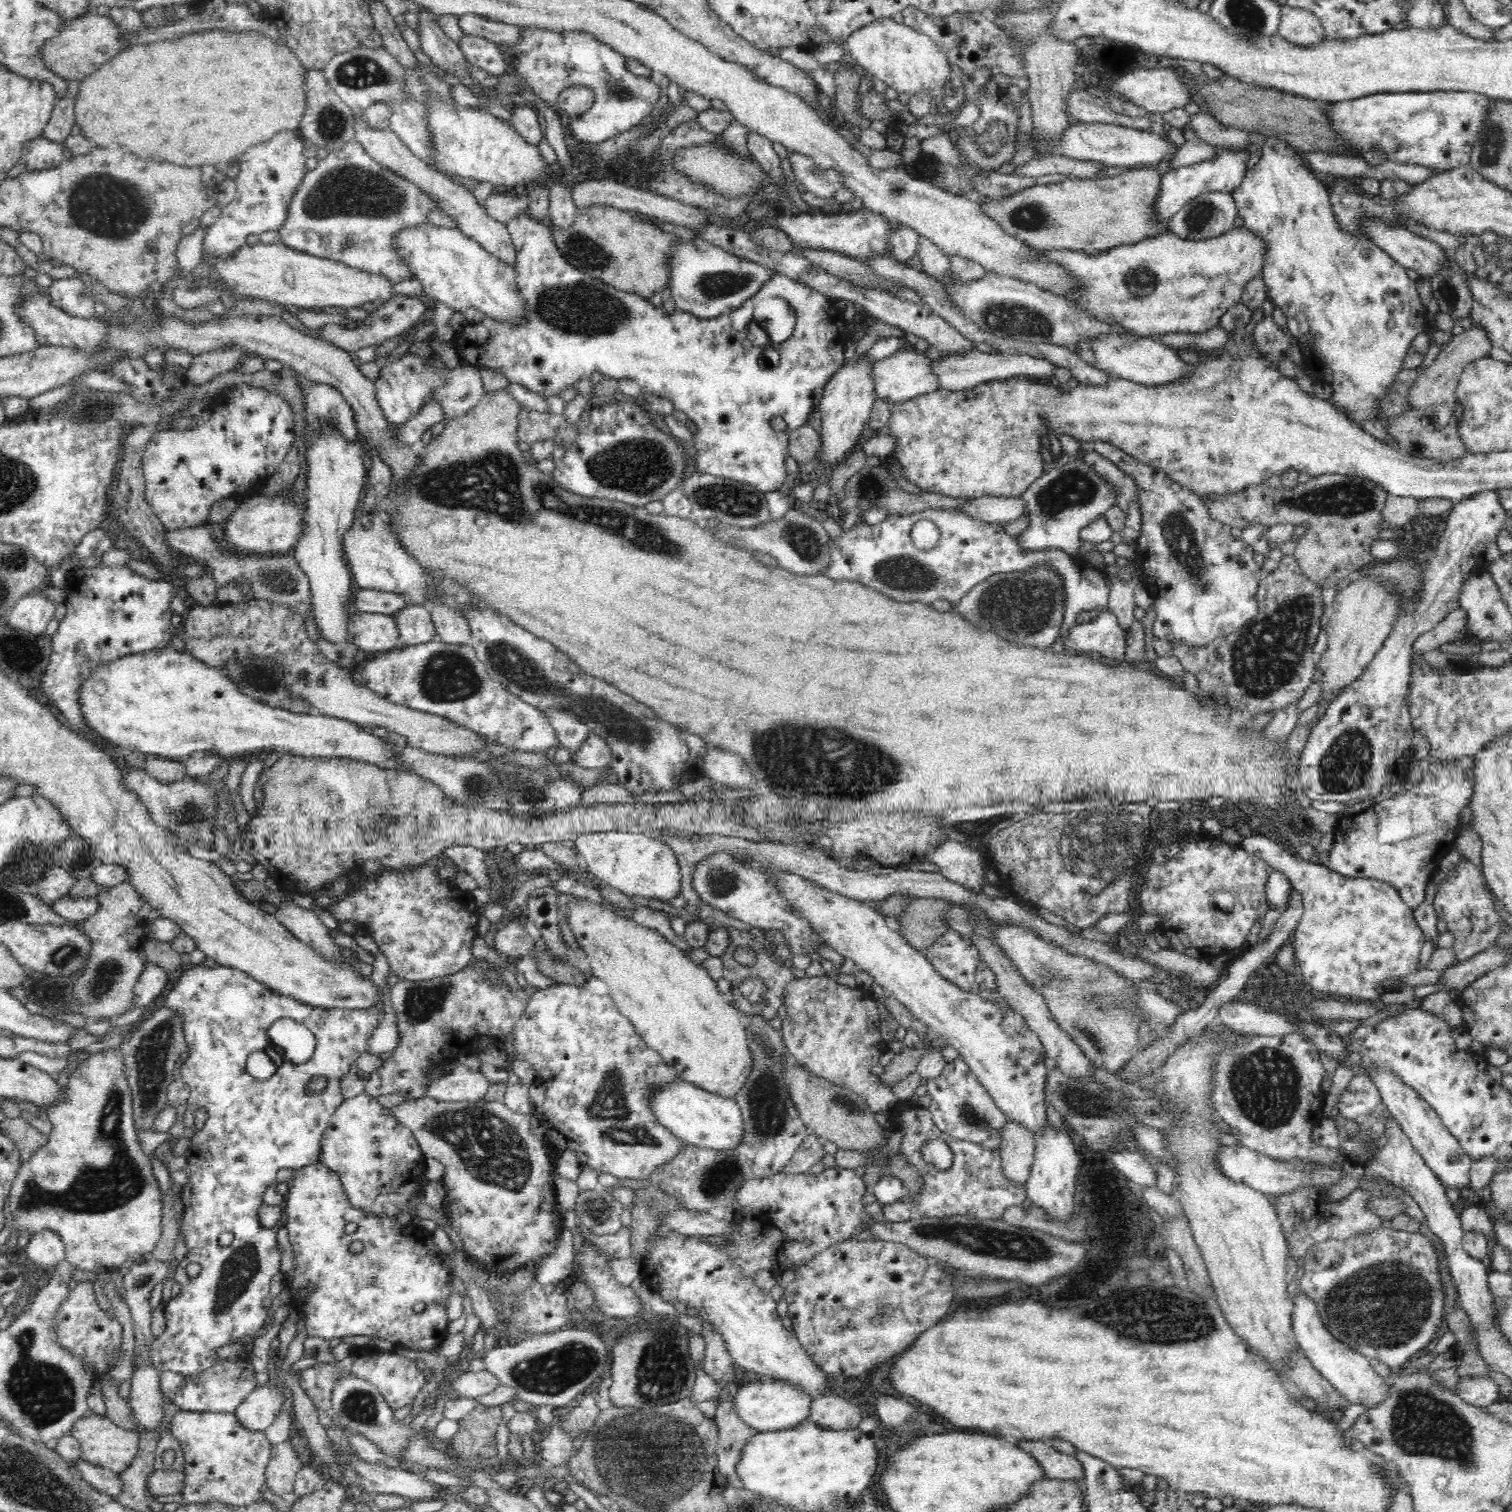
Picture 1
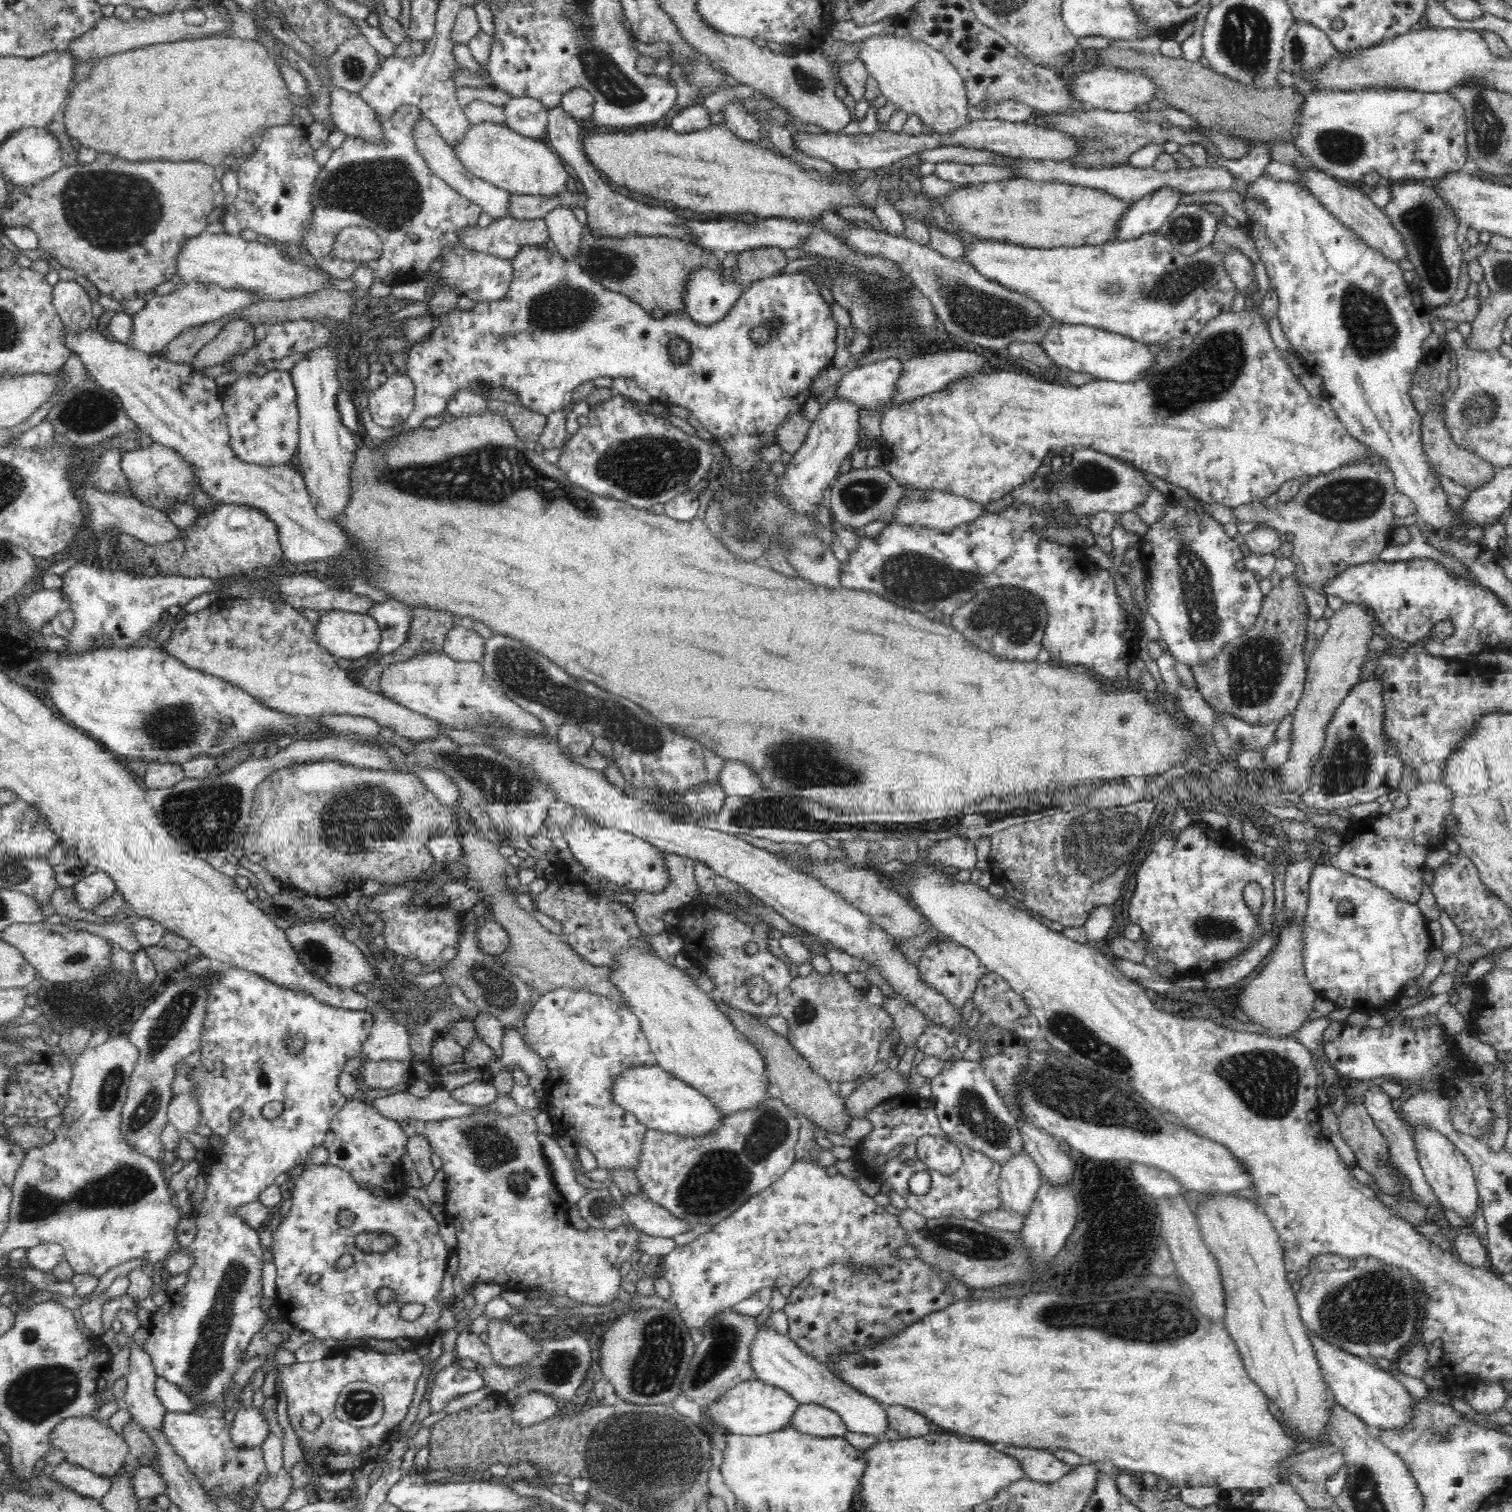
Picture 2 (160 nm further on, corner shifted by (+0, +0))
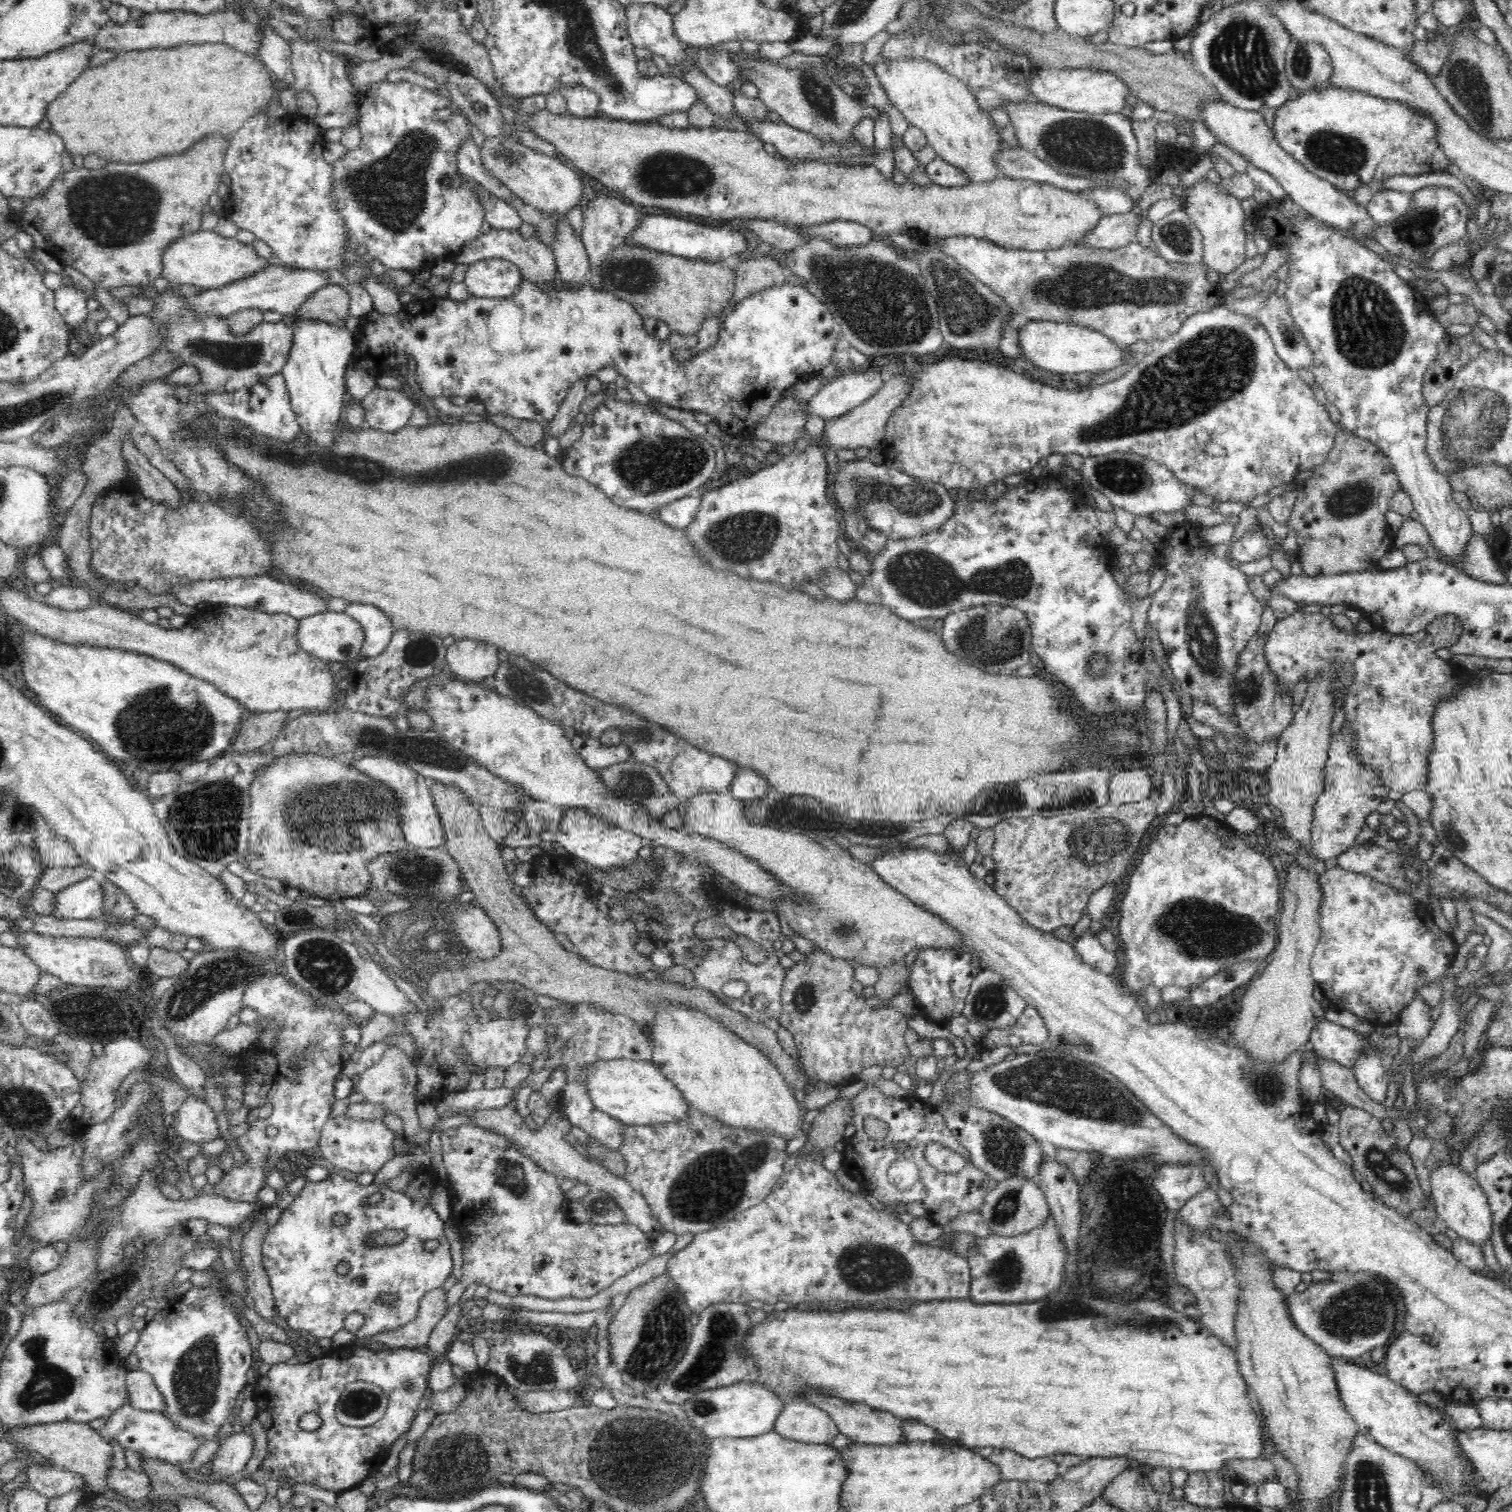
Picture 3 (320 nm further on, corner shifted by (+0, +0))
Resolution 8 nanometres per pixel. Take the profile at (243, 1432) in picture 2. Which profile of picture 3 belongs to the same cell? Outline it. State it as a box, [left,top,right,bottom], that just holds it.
[210,1430,254,1481]

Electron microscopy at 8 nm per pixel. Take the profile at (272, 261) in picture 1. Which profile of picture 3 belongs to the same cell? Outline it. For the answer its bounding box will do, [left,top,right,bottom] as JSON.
[162,229,271,289]

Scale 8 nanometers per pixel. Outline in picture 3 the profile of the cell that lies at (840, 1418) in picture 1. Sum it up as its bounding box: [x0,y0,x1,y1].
[774,1400,840,1443]

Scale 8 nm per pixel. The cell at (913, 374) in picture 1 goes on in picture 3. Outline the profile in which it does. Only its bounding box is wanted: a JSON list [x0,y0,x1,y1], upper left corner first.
[802,370,884,420]

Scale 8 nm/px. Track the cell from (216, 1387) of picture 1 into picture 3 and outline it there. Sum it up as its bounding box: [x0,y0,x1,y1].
[126,1367,168,1412]

